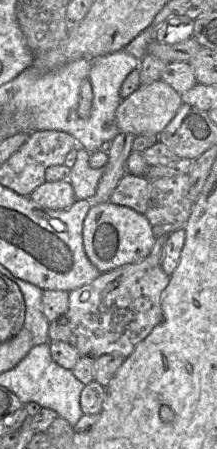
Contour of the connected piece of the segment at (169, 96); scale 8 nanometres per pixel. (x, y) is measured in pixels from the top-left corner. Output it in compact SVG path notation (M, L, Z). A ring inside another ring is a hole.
M162 80L140 85L129 97L122 99L116 110L116 125L120 132L134 136L158 135L175 117L181 104L181 94Z

